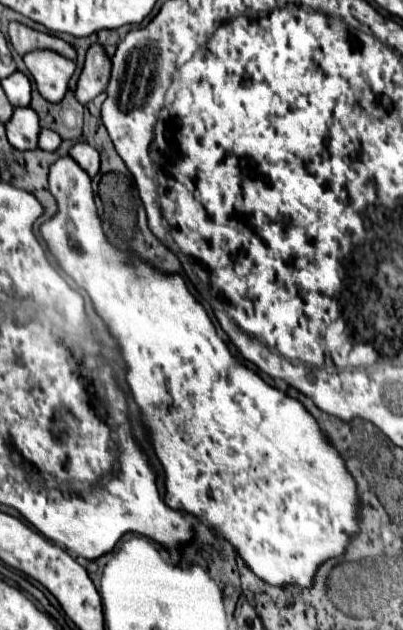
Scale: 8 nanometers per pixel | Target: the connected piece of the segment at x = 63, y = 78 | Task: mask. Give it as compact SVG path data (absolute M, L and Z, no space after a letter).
M37 49L29 51L23 61L35 79L41 97L53 103L65 97L67 83L75 71L75 63L71 59L61 57L59 53L49 49Z

